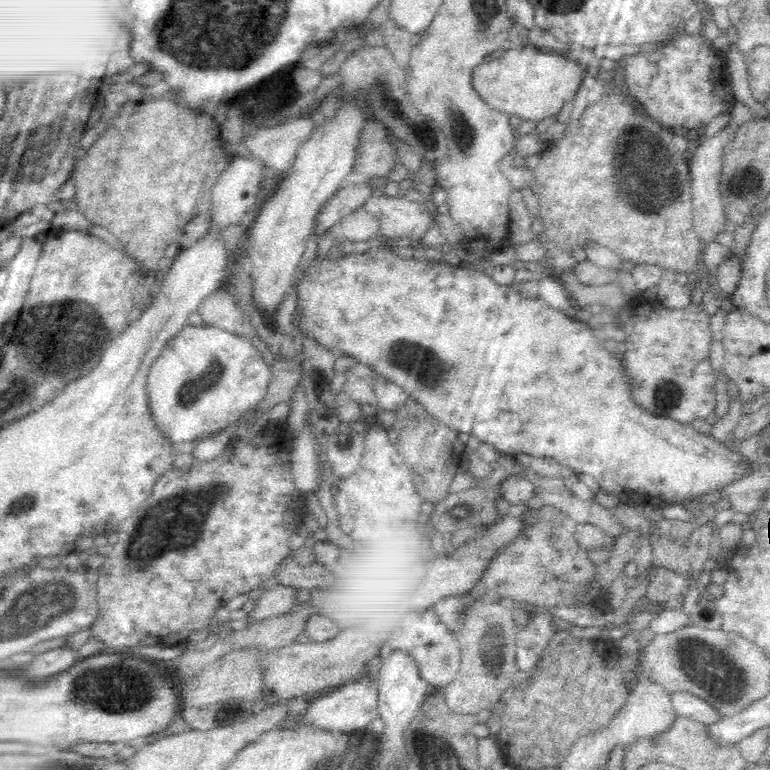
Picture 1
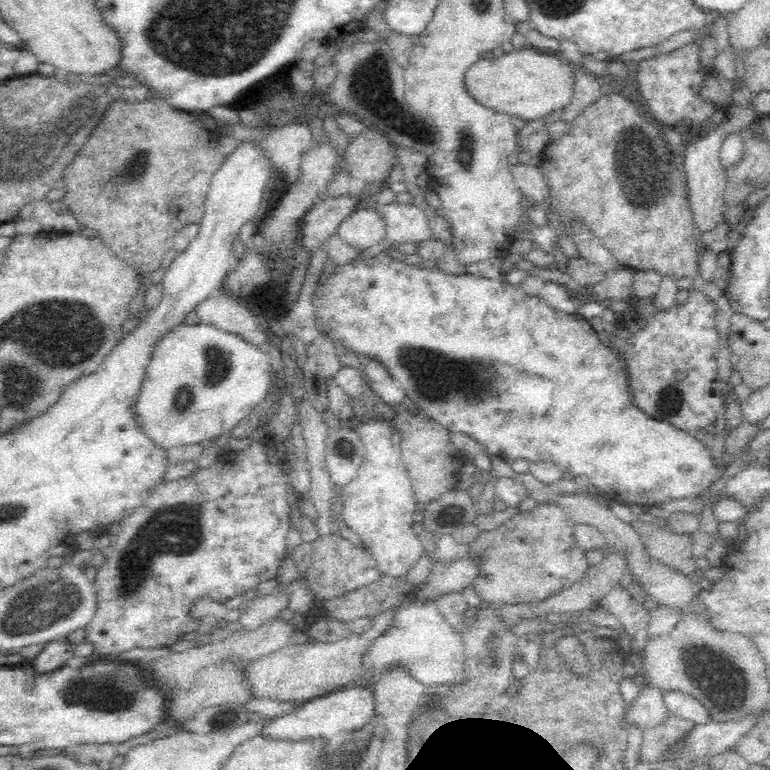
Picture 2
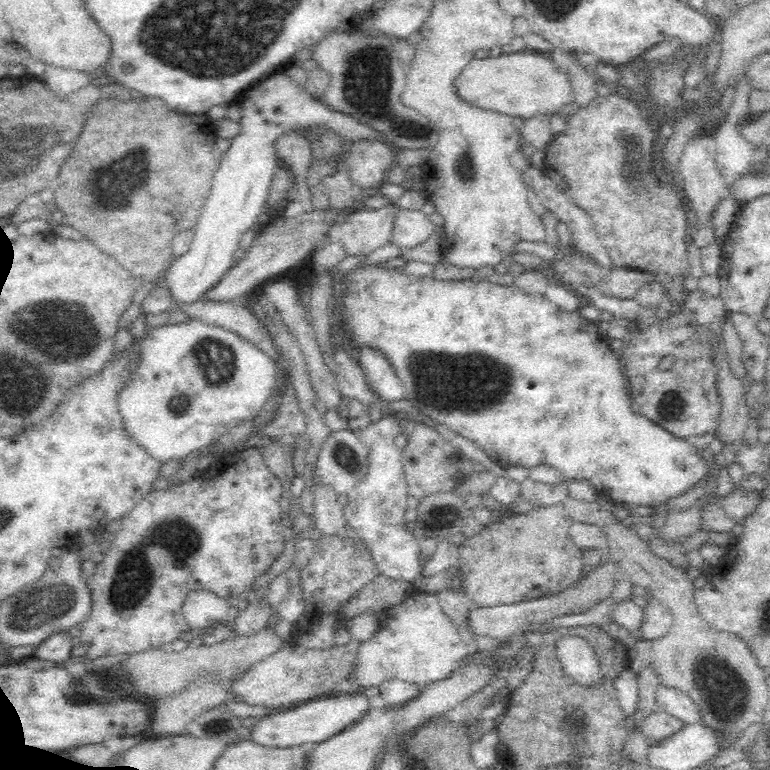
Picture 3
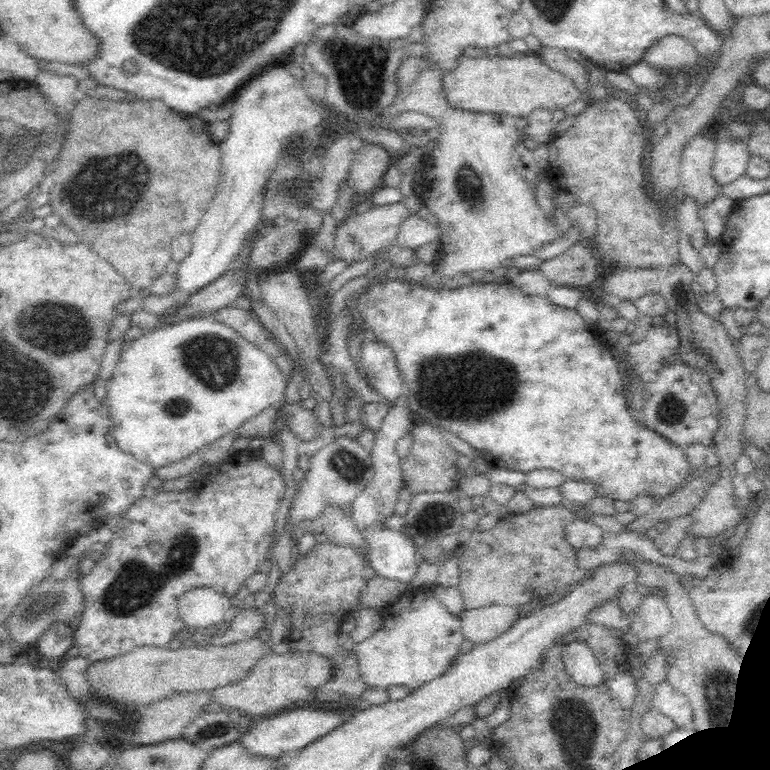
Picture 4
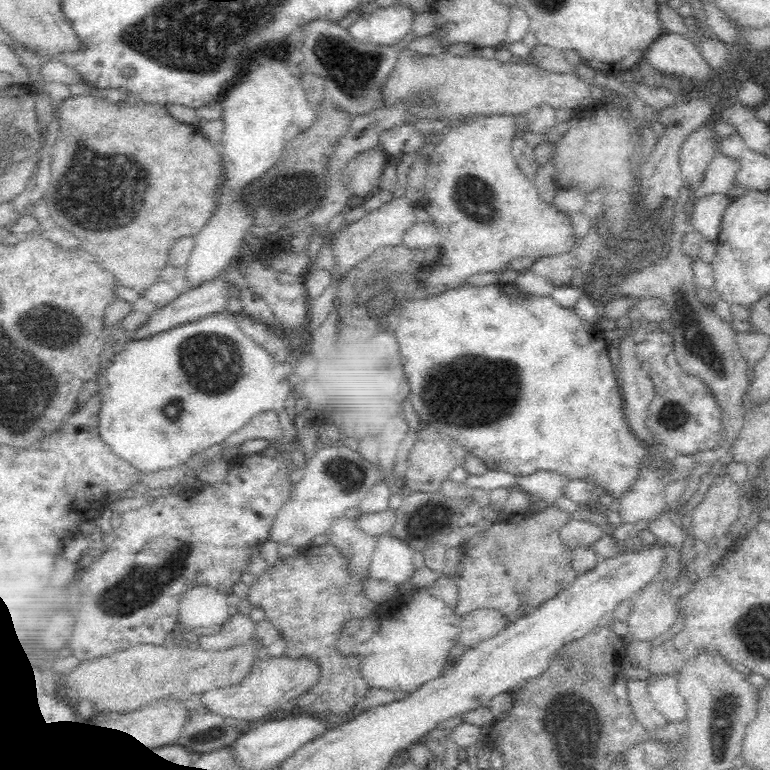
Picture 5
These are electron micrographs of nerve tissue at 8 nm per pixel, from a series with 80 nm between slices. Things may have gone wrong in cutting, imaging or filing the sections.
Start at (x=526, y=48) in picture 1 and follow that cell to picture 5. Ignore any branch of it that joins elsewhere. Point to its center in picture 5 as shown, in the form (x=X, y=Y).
(x=475, y=86)

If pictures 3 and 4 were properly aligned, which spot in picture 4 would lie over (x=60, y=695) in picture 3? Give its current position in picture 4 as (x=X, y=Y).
(x=60, y=695)

